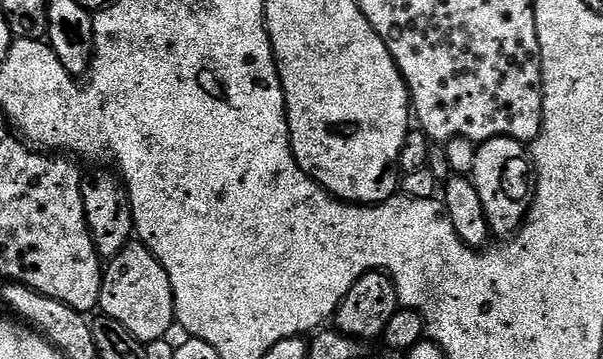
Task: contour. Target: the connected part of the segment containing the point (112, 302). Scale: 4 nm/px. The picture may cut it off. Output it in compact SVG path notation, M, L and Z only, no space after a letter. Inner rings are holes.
M131 240L116 257L105 263L98 304L105 317L120 320L132 336L145 343L167 337L171 333L170 325L173 327L176 322L168 272L140 240Z

